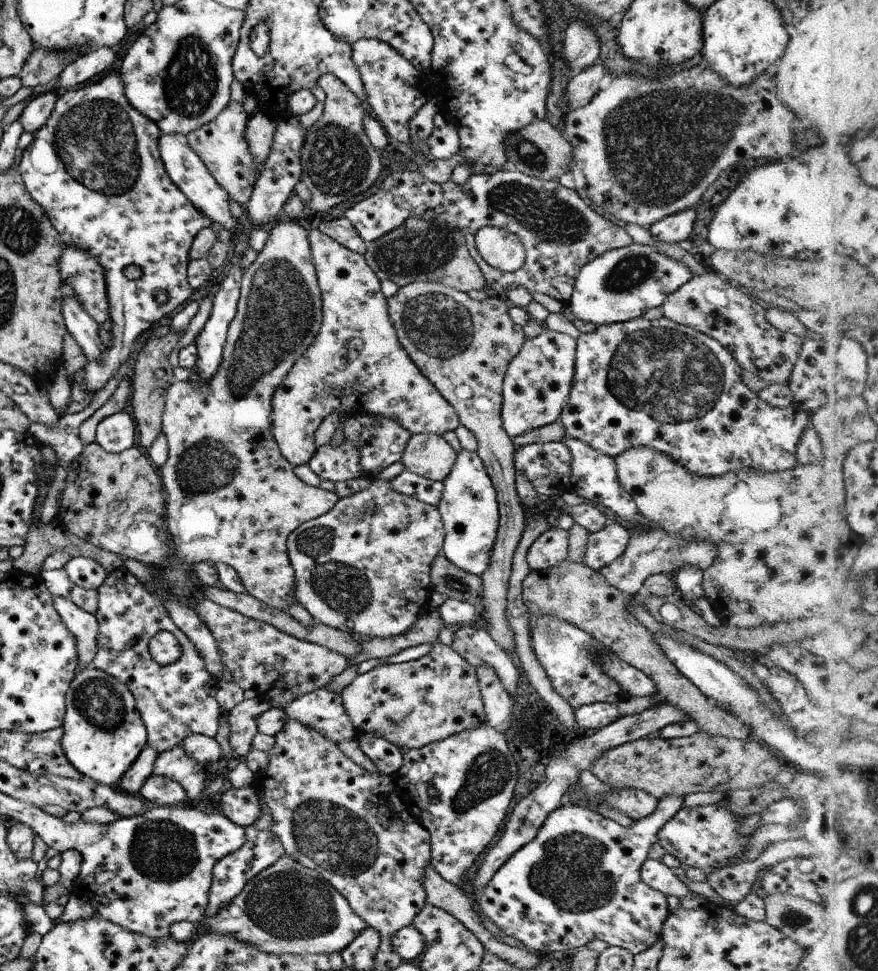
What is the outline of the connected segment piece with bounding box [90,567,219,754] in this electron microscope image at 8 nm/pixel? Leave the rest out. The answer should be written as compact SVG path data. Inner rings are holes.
M117 567L106 574L99 588L96 588L96 595L97 604L93 616L98 624L98 633L96 651L90 666L124 684L133 695L137 712L146 730L146 745L159 754L179 745L187 735L205 735L213 738L217 732L219 717L219 706L214 697L217 690L216 678L204 667L202 656L196 646L171 622L162 602L122 567ZM159 630L171 632L180 649L177 660L166 665L155 663L147 651L147 641Z

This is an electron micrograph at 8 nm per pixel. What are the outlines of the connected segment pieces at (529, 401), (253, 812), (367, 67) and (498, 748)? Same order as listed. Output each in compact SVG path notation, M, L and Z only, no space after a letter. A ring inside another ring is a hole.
M545 330L535 338L525 339L519 352L511 359L506 366L502 380L500 419L501 428L509 439L524 434L529 430L553 423L560 415L563 405L567 402L568 392L574 375L574 354L576 340L569 335L555 331Z
M253 787L227 789L221 792L219 810L233 824L240 827L251 825L259 816L259 804Z
M359 39L350 44L351 47L351 60L357 67L363 90L365 91L364 105L368 113L382 126L384 133L389 141L395 142L410 142L408 135L408 122L418 111L420 106L423 106L431 92L427 88L427 77L422 72L417 72L394 48L389 44L377 39Z
M484 723L477 728L449 734L447 738L421 746L417 750L407 750L401 753L401 758L402 766L391 777L393 792L398 794L414 821L427 830L430 837L431 868L445 882L455 887L461 886L477 856L487 850L495 834L504 827L514 786L519 778L516 761L508 750L504 734Z

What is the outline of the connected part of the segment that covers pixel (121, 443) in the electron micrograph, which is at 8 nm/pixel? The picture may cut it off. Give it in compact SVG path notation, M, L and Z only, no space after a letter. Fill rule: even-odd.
M118 411L104 417L96 426L94 442L105 452L118 453L133 446L134 422L127 412Z

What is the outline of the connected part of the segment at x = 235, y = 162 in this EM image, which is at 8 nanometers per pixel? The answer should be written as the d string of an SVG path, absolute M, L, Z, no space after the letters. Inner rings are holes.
M230 100L215 115L213 120L188 132L185 138L191 150L201 159L215 182L226 192L227 202L233 200L244 208L258 175L258 168L254 163L254 156L248 149L246 136L244 135L249 115L245 113L241 105L242 102Z

